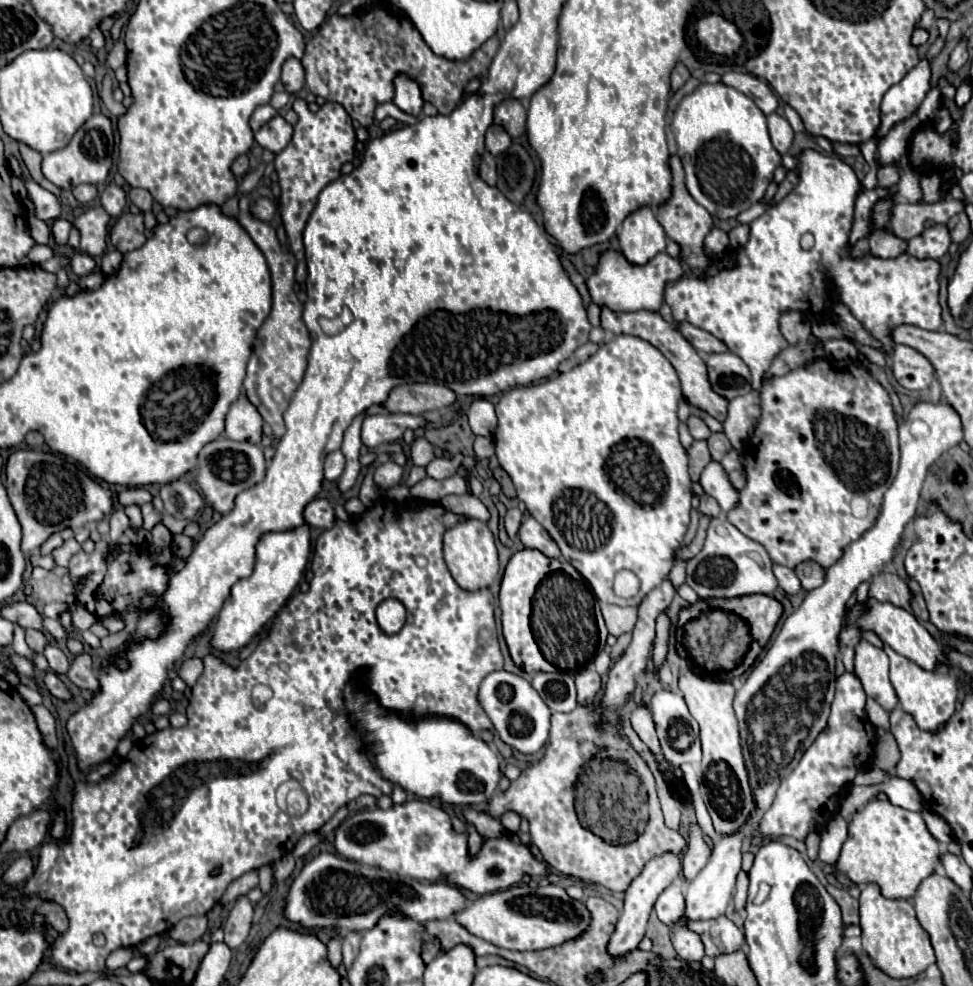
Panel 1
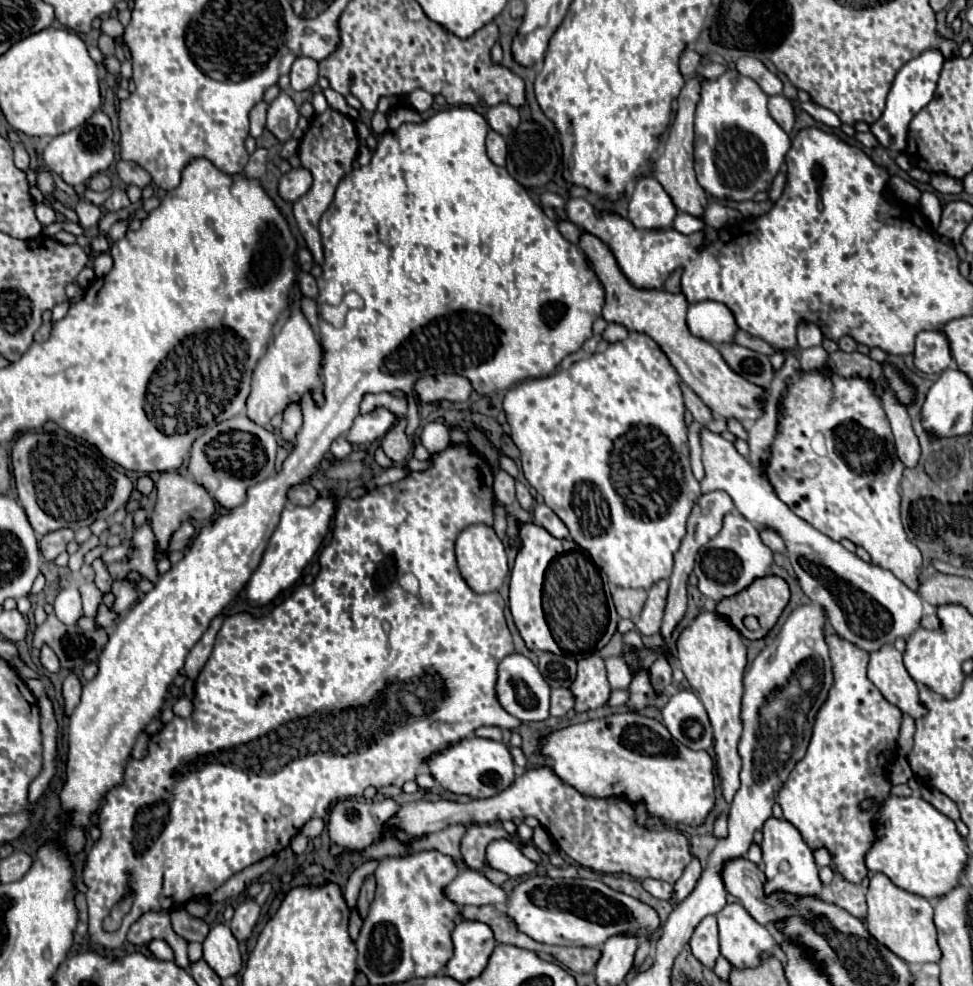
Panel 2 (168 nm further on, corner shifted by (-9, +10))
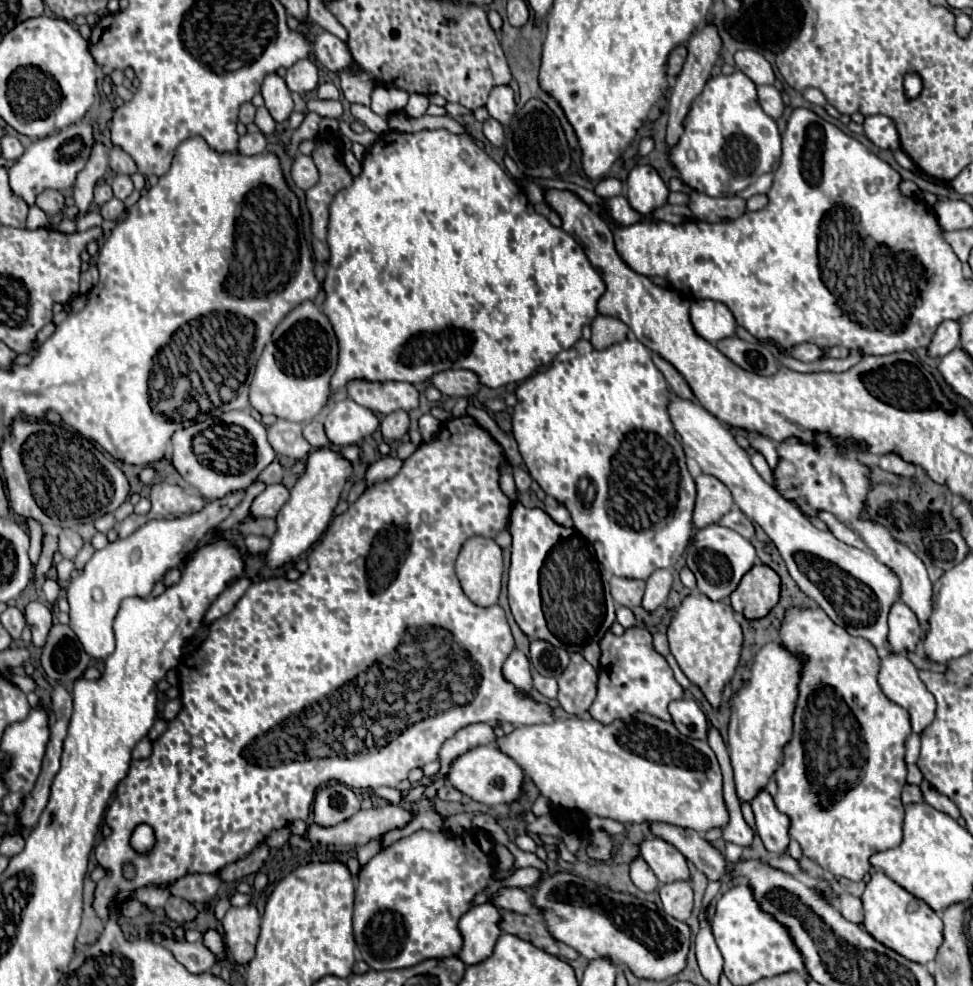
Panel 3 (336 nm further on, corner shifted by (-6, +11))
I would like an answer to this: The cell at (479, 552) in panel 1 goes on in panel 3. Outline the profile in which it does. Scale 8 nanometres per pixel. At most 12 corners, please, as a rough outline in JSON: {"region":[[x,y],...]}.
{"region":[[492,538],[464,542],[456,574],[478,606],[500,596],[502,550]]}

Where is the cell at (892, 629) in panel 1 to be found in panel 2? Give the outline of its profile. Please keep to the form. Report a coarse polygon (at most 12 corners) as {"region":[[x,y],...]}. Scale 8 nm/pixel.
{"region":[[699,431],[701,491],[785,541],[803,593],[865,651],[921,597],[797,517],[731,441]]}

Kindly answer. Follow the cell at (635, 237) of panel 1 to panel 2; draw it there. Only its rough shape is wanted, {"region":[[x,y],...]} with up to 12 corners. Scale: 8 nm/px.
{"region":[[653,175],[629,199],[639,229],[669,229],[677,207]]}

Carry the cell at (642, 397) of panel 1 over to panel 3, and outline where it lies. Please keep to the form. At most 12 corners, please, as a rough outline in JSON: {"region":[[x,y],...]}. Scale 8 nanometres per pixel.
{"region":[[638,340],[552,362],[512,434],[620,578],[672,568],[696,484]]}

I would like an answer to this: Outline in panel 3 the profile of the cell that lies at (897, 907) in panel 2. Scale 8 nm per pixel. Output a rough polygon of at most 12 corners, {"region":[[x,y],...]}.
{"region":[[884,872],[862,894],[862,926],[918,964],[934,960],[942,920]]}

